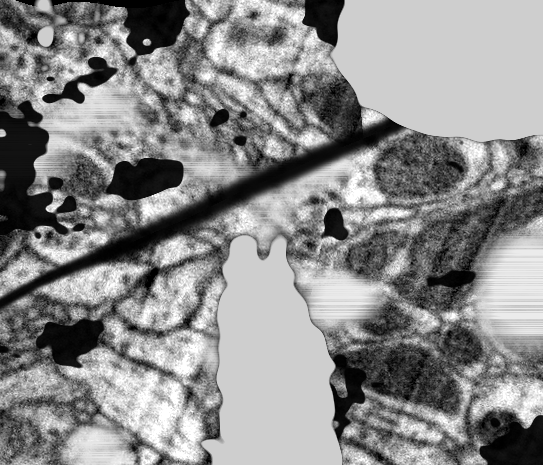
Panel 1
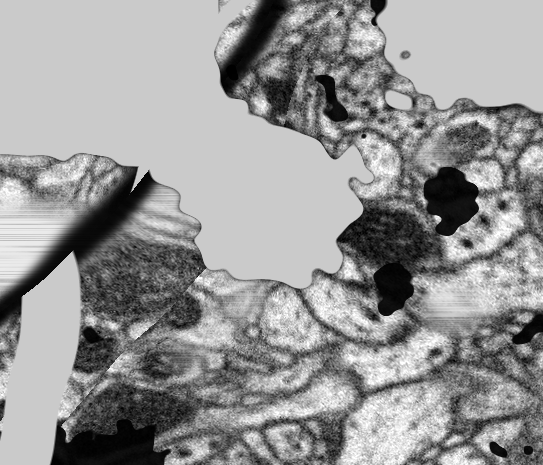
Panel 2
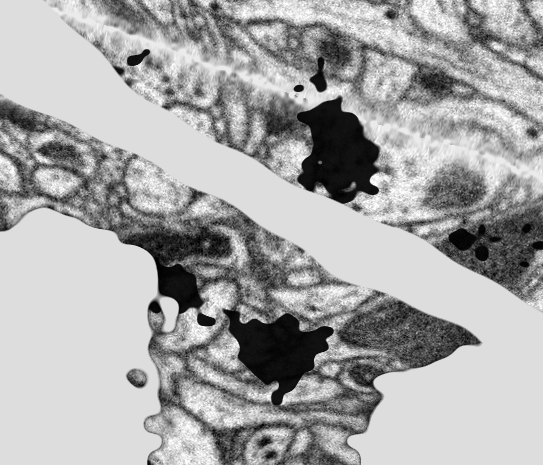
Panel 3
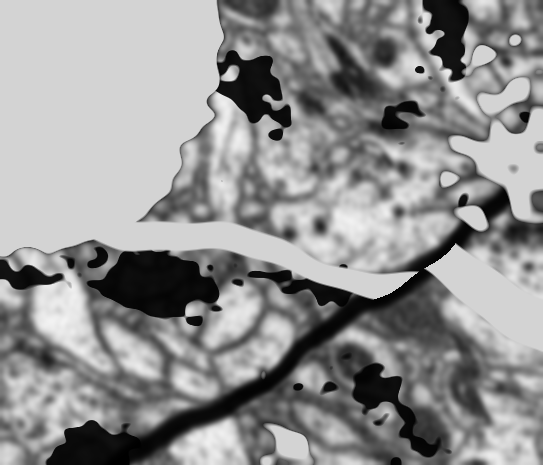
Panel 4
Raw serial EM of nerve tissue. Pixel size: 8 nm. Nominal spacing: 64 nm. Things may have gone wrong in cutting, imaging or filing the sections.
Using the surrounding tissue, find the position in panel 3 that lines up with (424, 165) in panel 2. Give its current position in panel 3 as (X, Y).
(105, 178)

